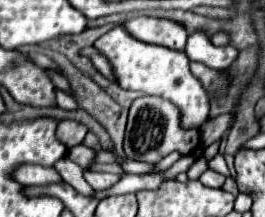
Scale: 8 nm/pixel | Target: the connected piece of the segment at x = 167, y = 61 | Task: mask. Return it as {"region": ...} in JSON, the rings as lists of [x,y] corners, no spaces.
{"region":[[[116,26],[94,42],[94,48],[100,50],[112,64],[118,84],[124,90],[136,90],[150,96],[160,96],[170,100],[180,110],[180,126],[182,128],[200,128],[210,118],[210,102],[204,94],[202,84],[192,76],[188,64],[188,56],[182,50],[170,50],[166,46],[146,44],[128,34],[126,28]]]}

